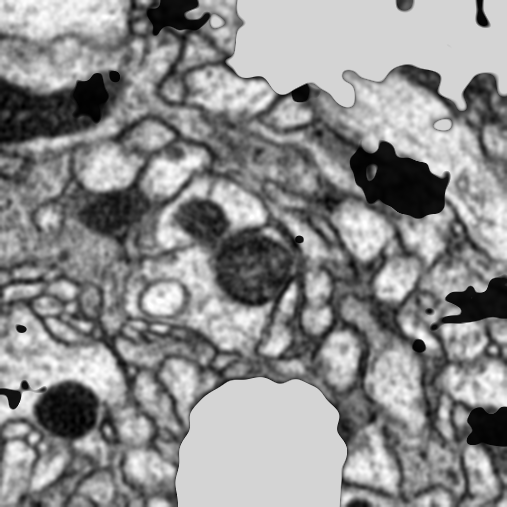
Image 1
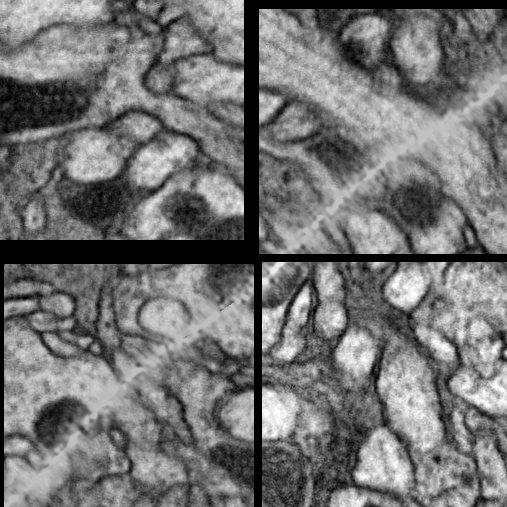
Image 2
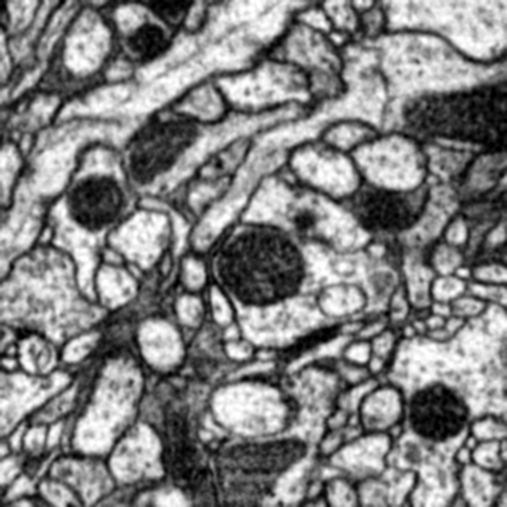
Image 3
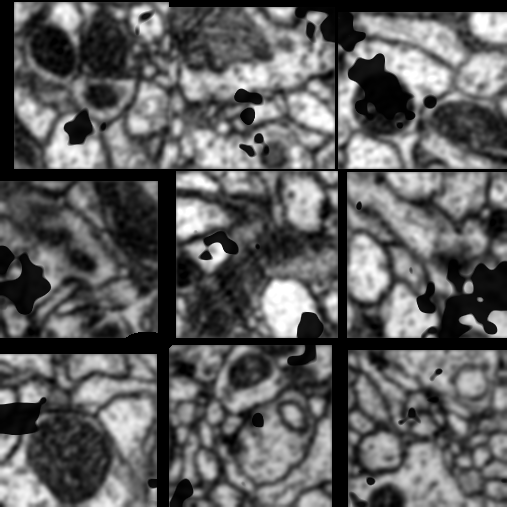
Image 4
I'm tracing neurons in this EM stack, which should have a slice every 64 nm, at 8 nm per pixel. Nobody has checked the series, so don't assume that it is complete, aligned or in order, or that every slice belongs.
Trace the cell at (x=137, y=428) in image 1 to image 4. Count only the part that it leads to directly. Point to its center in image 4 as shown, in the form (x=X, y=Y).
(x=382, y=449)

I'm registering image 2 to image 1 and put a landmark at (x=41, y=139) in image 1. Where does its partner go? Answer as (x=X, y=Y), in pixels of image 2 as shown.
(x=25, y=130)

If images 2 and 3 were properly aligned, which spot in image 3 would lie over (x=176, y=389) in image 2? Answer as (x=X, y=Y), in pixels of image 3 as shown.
(x=339, y=384)

